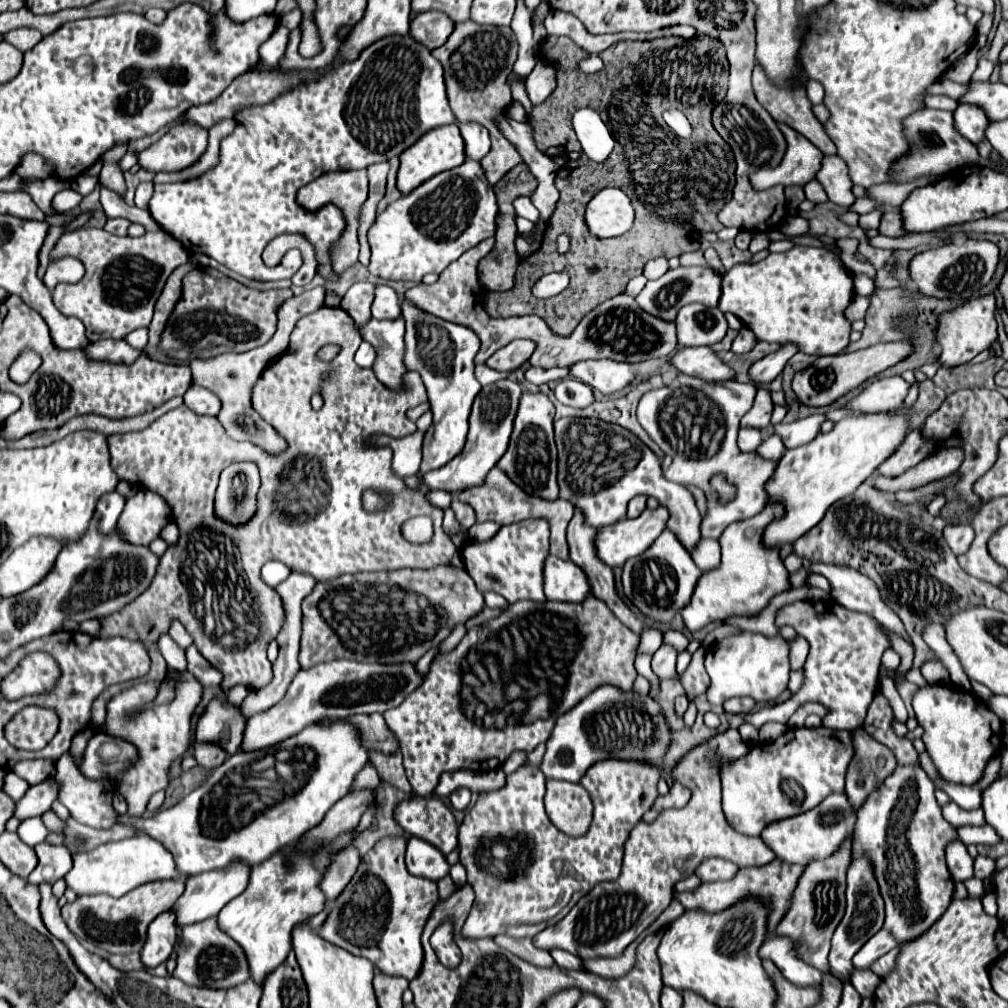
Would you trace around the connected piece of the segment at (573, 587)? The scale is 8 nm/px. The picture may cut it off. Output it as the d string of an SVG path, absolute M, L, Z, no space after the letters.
M547 556L543 564L543 592L547 600L557 602L581 602L587 594L591 594L589 584L585 582L585 574L577 570L567 560L557 556Z

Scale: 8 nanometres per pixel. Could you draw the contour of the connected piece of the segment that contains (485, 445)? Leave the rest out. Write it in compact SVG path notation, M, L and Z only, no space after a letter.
M501 380L489 386L483 386L473 402L473 410L469 416L469 434L463 450L445 466L431 470L425 474L425 484L435 488L447 488L449 492L459 492L463 488L479 486L485 480L485 474L497 464L497 460L505 454L509 436L513 430L513 418L517 414L519 398L521 398L521 386L515 380Z

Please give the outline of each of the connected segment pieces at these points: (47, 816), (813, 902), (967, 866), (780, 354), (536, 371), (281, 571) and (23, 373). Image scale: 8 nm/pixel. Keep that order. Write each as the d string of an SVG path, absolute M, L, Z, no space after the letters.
M51 810L45 812L41 818L43 818L45 826L47 826L51 832L63 832L63 820L59 820Z
M845 842L845 846L841 846L839 854L833 854L833 858L809 862L797 882L789 910L775 928L775 934L793 938L799 956L825 974L829 970L827 956L831 948L831 936L845 914L845 872L849 866L849 856L851 844Z
M955 840L947 846L947 866L955 882L973 878L973 858L967 854L967 848L961 840Z
M793 342L781 346L777 352L765 356L763 360L759 360L759 362L755 362L755 364L751 366L751 370L749 370L751 378L753 378L757 384L769 384L797 352L799 352L799 348L797 348L797 344L793 344Z
M529 368L529 382L541 386L547 382L555 382L559 378L565 378L567 370L565 368L553 368L553 370L543 370L543 368Z
M267 562L265 566L263 566L263 580L269 584L269 586L277 586L279 582L283 582L289 574L291 574L291 570L289 570L289 566L285 566L283 562Z
M24 350L11 365L9 376L14 382L23 384L40 365L41 358L35 352Z

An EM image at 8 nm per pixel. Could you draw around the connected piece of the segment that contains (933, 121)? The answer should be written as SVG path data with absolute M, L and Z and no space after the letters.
M925 108L917 114L911 114L905 120L905 134L907 140L911 144L911 150L905 158L901 158L895 168L893 168L893 176L899 182L913 182L919 176L927 176L927 174L943 174L943 172L951 172L957 170L961 166L979 165L988 167L989 160L981 158L977 148L973 144L969 144L967 138L963 138L953 122L953 112L941 112L941 110L931 110Z

